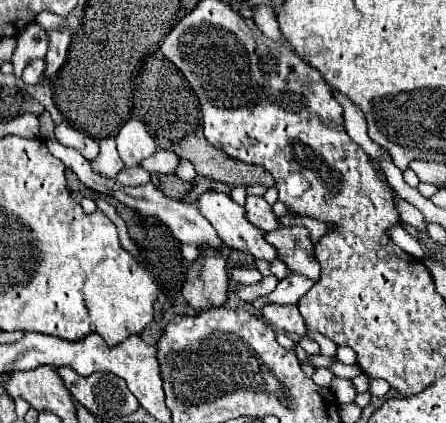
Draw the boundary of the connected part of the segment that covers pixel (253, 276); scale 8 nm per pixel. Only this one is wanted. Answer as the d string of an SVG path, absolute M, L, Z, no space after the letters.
M241 267L241 269L231 269L229 271L229 291L233 289L235 283L243 283L243 285L255 285L263 279L263 275L259 273L257 267Z

